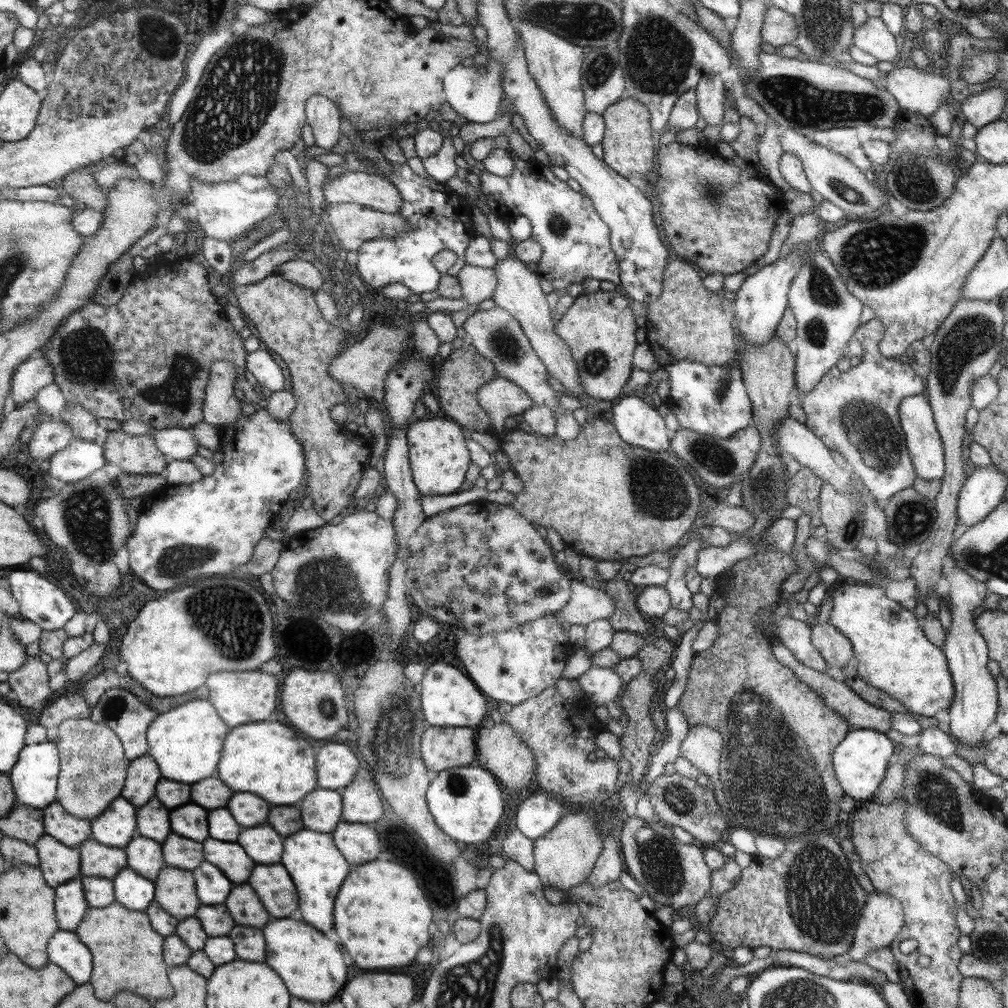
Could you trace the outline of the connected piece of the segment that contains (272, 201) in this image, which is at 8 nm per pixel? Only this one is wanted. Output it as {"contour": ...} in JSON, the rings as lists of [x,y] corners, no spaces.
{"contour":[[[193,178],[188,192],[189,203],[195,208],[197,224],[203,230],[204,236],[229,242],[239,234],[259,223],[263,218],[273,214],[277,207],[279,196],[272,188],[247,192],[237,182],[210,183]]]}

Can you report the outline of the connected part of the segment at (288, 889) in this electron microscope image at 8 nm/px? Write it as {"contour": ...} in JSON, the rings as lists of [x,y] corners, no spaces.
{"contour":[[[281,864],[253,868],[253,876],[250,874],[246,883],[257,888],[256,895],[265,900],[265,908],[273,912],[273,918],[287,918],[297,908],[295,888]]]}

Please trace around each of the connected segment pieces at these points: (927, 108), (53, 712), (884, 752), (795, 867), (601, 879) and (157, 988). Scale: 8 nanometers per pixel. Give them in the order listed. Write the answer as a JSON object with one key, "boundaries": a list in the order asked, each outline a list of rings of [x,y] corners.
{"boundaries":[[[[903,63],[886,72],[884,79],[883,90],[896,98],[901,109],[927,118],[939,108],[942,100],[945,102],[950,92],[944,73],[935,75]]],[[[71,693],[60,696],[52,705],[42,710],[39,722],[47,728],[48,740],[55,742],[62,722],[67,719],[90,718],[92,709],[84,695]]],[[[853,729],[833,751],[836,780],[853,801],[870,802],[884,780],[891,754],[893,754],[893,744],[885,733],[877,732],[876,729]]],[[[833,832],[809,834],[805,840],[785,842],[783,853],[771,860],[754,856],[733,888],[716,897],[715,915],[709,921],[711,940],[726,951],[739,946],[750,949],[768,946],[772,950],[794,950],[832,959],[845,954],[855,942],[856,925],[864,908],[865,891],[859,886],[849,863],[833,838]]],[[[608,829],[606,831],[603,851],[600,852],[600,856],[585,882],[592,887],[600,887],[606,882],[617,880],[622,871],[623,856],[619,840],[615,833],[609,833]]],[[[115,902],[107,908],[90,908],[76,933],[94,954],[95,972],[91,982],[95,986],[97,996],[101,996],[101,1000],[113,1001],[116,994],[122,990],[133,992],[137,996],[153,998],[151,1002],[167,1000],[173,996],[173,987],[167,982],[167,964],[162,957],[164,937],[151,928],[148,916],[143,911],[125,909],[120,902]]]]}

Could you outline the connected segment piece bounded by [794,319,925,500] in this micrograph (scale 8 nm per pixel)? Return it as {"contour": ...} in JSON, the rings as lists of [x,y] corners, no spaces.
{"contour":[[[869,320],[857,328],[854,339],[862,345],[863,357],[861,363],[850,367],[846,372],[833,368],[821,378],[821,381],[809,392],[797,392],[794,401],[805,413],[804,426],[831,452],[839,452],[845,460],[846,467],[853,472],[865,486],[873,499],[887,500],[896,492],[909,488],[915,482],[914,471],[906,448],[905,438],[898,419],[897,405],[902,398],[924,393],[925,380],[915,375],[915,372],[905,363],[897,359],[889,360],[879,354],[877,341],[883,335],[883,326],[879,320]]]}

